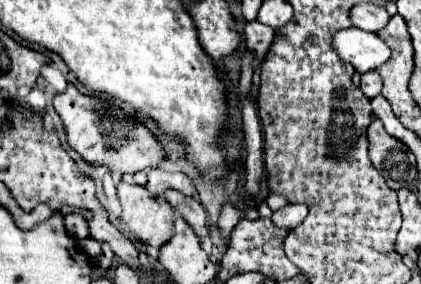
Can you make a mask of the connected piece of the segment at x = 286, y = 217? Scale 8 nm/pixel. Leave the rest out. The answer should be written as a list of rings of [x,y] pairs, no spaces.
[[[288,203],[286,207],[282,207],[276,213],[272,213],[272,223],[276,227],[282,227],[282,229],[294,229],[296,225],[300,225],[306,219],[306,215],[308,215],[306,205]]]

